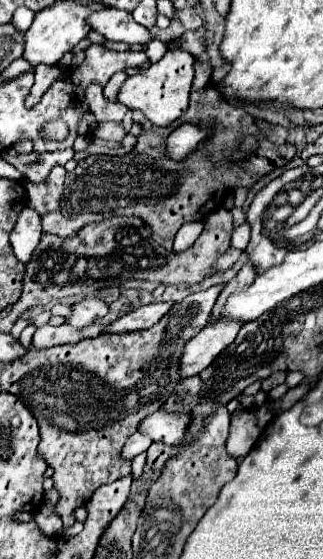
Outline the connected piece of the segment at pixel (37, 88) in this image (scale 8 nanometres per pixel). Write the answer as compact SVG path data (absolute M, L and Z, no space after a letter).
M49 64L33 66L33 72L35 72L35 84L33 84L33 92L27 98L27 106L39 102L39 98L49 88L49 84L53 84L53 80L61 78L63 74L67 74L67 70L63 70L59 66L49 66Z

